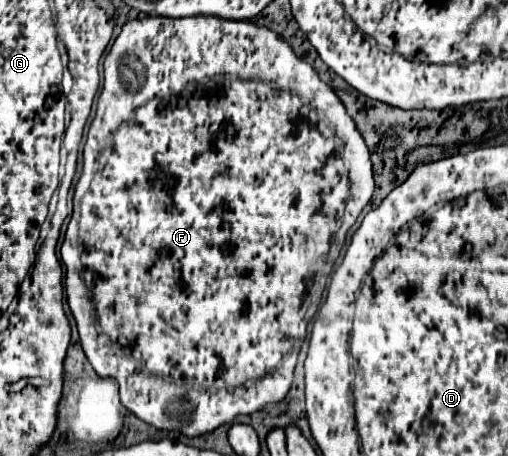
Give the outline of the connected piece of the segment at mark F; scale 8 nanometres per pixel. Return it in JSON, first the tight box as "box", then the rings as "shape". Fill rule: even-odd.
{"box":[61,17,375,437],"shape":[[[141,17],[135,21],[129,21],[123,25],[123,31],[119,33],[119,37],[115,39],[109,55],[105,57],[103,63],[103,89],[97,101],[97,113],[95,119],[89,127],[87,133],[87,143],[83,149],[83,169],[93,169],[93,177],[91,183],[87,187],[87,191],[83,193],[83,197],[79,199],[79,217],[73,217],[73,223],[69,225],[71,229],[65,233],[65,241],[61,245],[61,261],[65,263],[65,293],[67,293],[67,303],[69,309],[77,321],[77,329],[79,329],[79,339],[83,345],[83,351],[89,359],[89,363],[93,365],[93,369],[97,371],[99,377],[113,377],[119,383],[119,395],[121,395],[121,403],[123,407],[127,407],[131,413],[135,413],[139,419],[143,419],[145,423],[157,427],[157,429],[169,429],[169,431],[181,431],[187,437],[197,437],[203,433],[213,431],[215,427],[229,423],[235,415],[239,413],[253,413],[257,409],[263,409],[267,403],[275,403],[281,401],[294,379],[294,369],[299,354],[299,345],[305,339],[305,327],[307,321],[315,315],[319,301],[321,301],[321,293],[325,289],[325,281],[327,275],[345,243],[345,235],[349,231],[349,227],[355,223],[357,215],[361,213],[361,209],[369,203],[375,183],[373,183],[373,171],[371,171],[371,159],[369,159],[369,149],[365,145],[363,139],[359,139],[359,131],[355,129],[353,119],[347,115],[343,103],[339,101],[339,97],[335,95],[335,91],[325,85],[319,75],[315,73],[315,69],[301,61],[291,47],[277,37],[277,33],[269,31],[269,29],[261,29],[255,27],[247,21],[225,21],[225,19],[217,19],[217,17],[185,17],[185,19],[169,19],[169,17]],[[93,305],[95,309],[95,317],[97,317],[97,331],[87,331],[87,311]]]}

